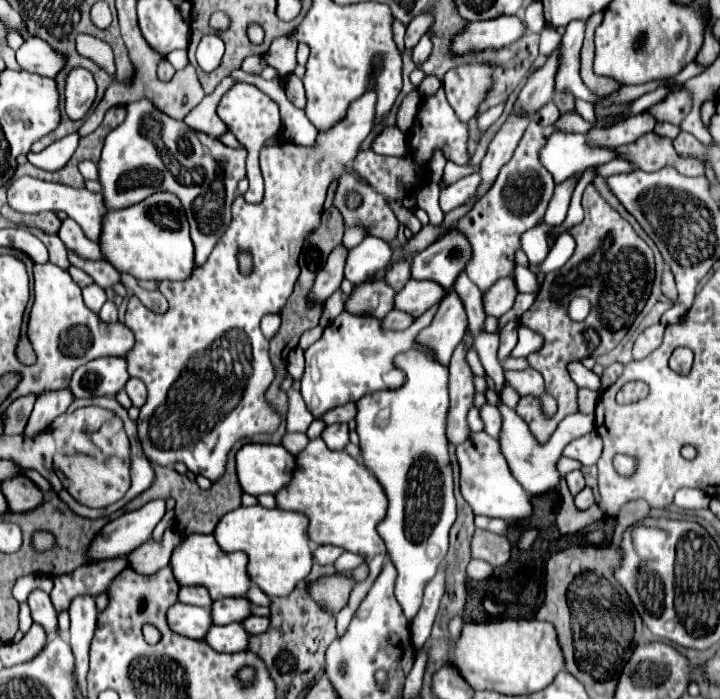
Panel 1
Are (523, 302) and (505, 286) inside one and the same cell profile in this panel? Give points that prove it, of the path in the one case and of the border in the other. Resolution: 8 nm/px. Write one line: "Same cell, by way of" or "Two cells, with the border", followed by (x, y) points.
Two cells, with the border (499, 318), (506, 314), (513, 307), (515, 299), (519, 293)

